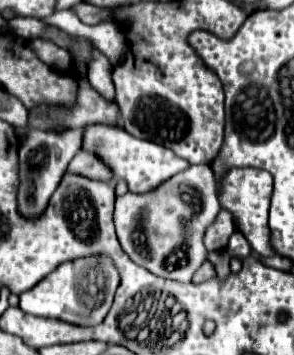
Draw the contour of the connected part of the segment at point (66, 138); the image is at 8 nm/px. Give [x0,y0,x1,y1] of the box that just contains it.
[17,128,85,218]

